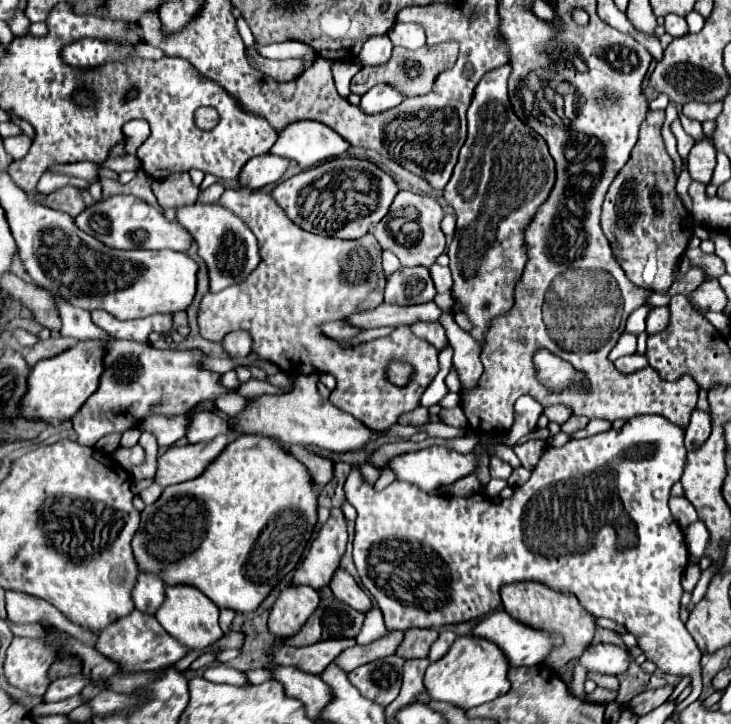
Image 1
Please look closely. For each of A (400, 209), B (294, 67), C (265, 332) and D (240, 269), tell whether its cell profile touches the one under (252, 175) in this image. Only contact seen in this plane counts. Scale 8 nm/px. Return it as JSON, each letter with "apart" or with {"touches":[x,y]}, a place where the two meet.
{"A":"apart","B":"apart","C":{"touches":[249,190]},"D":"apart"}

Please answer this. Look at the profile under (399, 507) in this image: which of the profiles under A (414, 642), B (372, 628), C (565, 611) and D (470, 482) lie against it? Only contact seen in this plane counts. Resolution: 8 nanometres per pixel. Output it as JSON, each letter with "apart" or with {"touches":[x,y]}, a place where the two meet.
{"A":{"touches":[421,628]},"B":{"touches":[383,616]},"C":{"touches":[548,587]},"D":{"touches":[457,495]}}

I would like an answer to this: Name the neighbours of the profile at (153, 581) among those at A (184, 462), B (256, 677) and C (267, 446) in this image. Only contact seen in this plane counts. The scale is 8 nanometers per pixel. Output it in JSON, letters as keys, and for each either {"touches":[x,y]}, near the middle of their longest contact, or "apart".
{"A":"apart","B":"apart","C":{"touches":[156,575]}}

